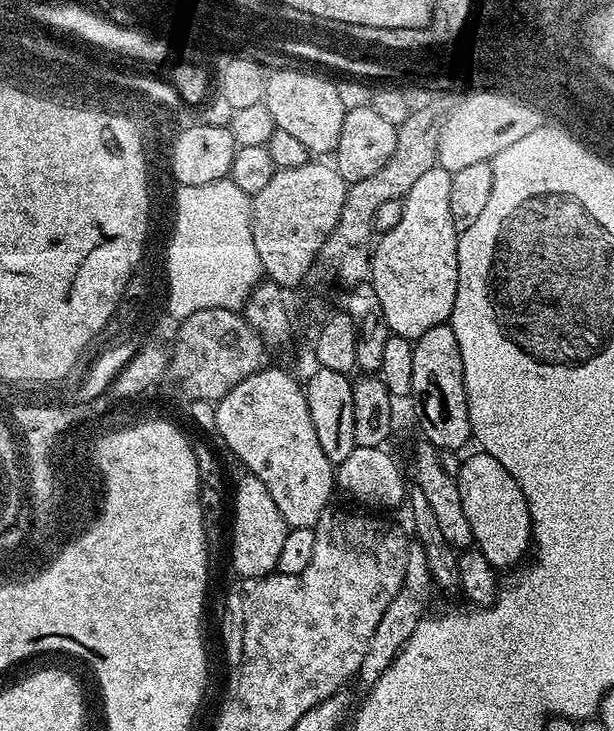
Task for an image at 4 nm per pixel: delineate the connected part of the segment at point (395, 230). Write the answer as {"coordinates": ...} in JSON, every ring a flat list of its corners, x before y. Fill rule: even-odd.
{"coordinates":[[441,166,433,167,434,168,428,169,425,167,423,171,421,171,420,177,411,181,408,195,403,197,402,200,404,209,400,212,400,221,398,221,381,240,379,237,378,243,375,245,374,251,370,256,370,283,377,292,378,302,380,303,380,315,383,317,384,323,388,325,388,330,391,335,404,336,411,342,417,340,422,334,426,334,426,330,445,323,445,312,448,312,448,308,451,308,452,293,454,293,455,290,455,249,458,226,456,226,455,218,452,217,452,178,454,178,454,176,447,168]]}

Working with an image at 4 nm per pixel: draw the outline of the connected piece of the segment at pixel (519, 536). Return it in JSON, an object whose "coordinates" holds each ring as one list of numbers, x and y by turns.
{"coordinates":[[482,450,475,456,463,457,456,485,460,498,468,510,468,521,475,547,496,570,519,565,520,554,530,548,530,521,528,503,514,478,498,462]]}

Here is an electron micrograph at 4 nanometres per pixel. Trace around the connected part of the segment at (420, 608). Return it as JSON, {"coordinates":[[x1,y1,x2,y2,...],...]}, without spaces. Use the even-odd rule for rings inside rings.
{"coordinates":[[412,542,408,545,406,554,406,574,402,578,402,586,398,594,386,606,386,614,378,622,378,627,374,629,374,638,370,638,370,646,366,646,366,658,362,658,362,666,358,673,358,680,364,683,364,686,370,686,386,674,390,662,394,662,396,655,406,646,407,639,414,632,414,628,429,611,428,599,434,593,434,585,430,574,430,567,427,566,426,550,420,543]]}

